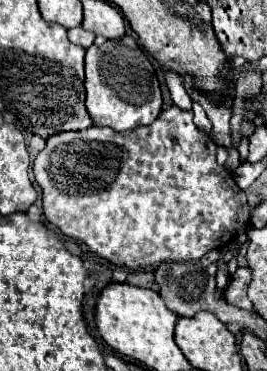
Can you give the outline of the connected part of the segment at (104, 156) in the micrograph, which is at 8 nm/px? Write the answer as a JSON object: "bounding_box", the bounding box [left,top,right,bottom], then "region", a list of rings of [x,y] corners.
{"bounding_box":[33,107,251,271],"region":[[[169,107],[169,109],[161,111],[159,117],[151,125],[143,125],[143,127],[137,127],[137,129],[131,129],[125,133],[111,131],[111,127],[95,127],[93,125],[93,127],[83,129],[83,131],[69,131],[69,133],[51,135],[47,139],[45,149],[35,157],[33,175],[41,187],[41,193],[43,193],[43,213],[51,225],[59,227],[59,231],[63,235],[83,241],[93,253],[101,255],[103,259],[107,259],[115,265],[127,267],[131,271],[137,271],[137,269],[145,269],[145,267],[154,267],[163,261],[197,261],[207,251],[221,249],[223,245],[231,243],[239,231],[249,229],[249,211],[251,209],[247,205],[245,193],[237,187],[233,175],[217,163],[215,151],[217,151],[217,145],[213,143],[213,139],[207,133],[203,133],[195,127],[191,111],[181,111],[179,107]]]}

